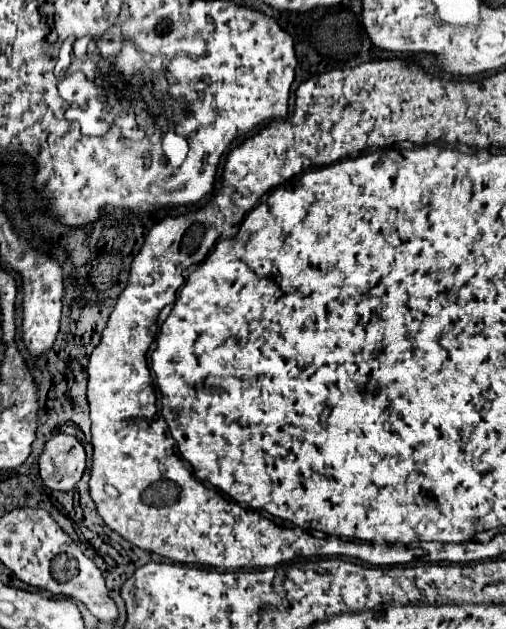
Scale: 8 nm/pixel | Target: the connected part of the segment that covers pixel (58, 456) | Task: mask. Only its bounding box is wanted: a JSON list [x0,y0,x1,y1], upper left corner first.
[39,435,85,491]

